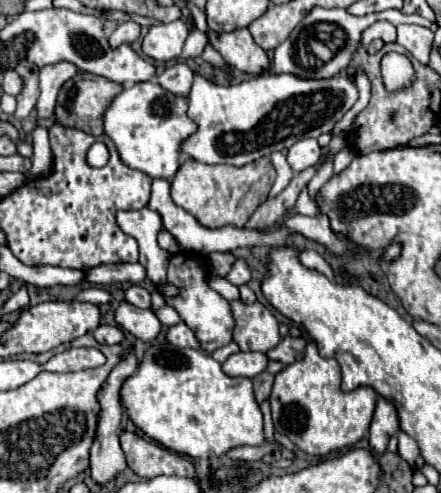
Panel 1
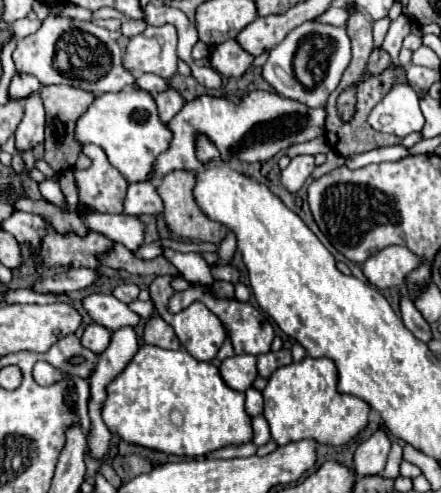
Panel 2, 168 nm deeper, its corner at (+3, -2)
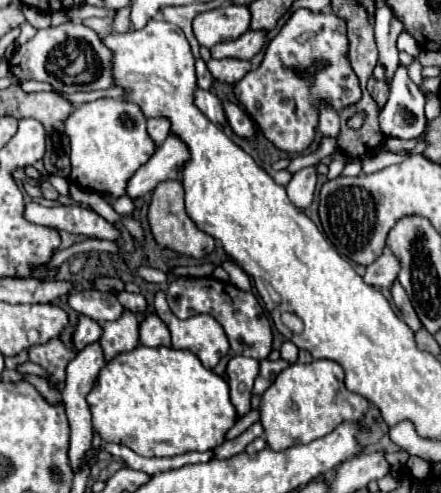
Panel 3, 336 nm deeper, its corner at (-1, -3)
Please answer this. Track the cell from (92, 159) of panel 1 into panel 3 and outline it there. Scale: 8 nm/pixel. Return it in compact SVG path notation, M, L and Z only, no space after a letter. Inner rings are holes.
M98 99L76 107L64 121L70 139L70 181L100 195L124 195L128 179L154 153L140 107L122 99Z

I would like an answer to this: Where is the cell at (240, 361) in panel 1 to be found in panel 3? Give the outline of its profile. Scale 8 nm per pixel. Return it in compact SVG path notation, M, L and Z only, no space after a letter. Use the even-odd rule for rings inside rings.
M234 355L226 367L228 383L230 383L230 397L236 407L238 417L244 417L250 411L250 397L252 397L252 383L258 375L258 361L252 357Z

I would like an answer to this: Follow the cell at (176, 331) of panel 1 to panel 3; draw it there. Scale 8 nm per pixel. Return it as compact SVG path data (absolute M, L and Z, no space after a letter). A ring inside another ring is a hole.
M150 313L140 323L140 343L146 347L160 347L160 345L168 347L170 345L170 331L160 321L158 315Z

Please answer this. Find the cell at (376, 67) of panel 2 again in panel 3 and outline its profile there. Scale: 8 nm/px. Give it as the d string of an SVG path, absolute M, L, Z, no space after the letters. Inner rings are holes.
M370 77L368 91L370 91L370 95L376 101L378 111L380 111L384 107L384 101L388 101L388 85L386 85L386 81L376 81L374 77Z

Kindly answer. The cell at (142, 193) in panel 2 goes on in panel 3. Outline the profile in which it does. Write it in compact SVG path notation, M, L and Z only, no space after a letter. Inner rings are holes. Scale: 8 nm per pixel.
M110 197L110 199L106 199L110 205L112 205L112 209L116 211L116 213L120 213L120 215L130 215L132 211L134 211L134 203L132 203L132 199L130 197L118 197L118 199L114 199L114 197Z

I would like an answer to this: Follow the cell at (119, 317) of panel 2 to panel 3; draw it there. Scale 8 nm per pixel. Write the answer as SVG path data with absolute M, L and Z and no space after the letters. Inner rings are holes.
M88 289L88 291L76 291L68 295L68 305L80 313L86 315L94 321L98 321L100 325L104 321L114 321L122 315L124 307L118 303L118 299L112 293L100 293L96 289Z

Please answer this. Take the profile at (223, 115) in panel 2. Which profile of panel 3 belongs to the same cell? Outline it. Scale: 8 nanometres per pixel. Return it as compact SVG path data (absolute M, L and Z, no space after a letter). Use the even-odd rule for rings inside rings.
M170 135L148 159L148 163L144 163L130 177L126 185L126 195L130 199L140 199L152 193L158 183L168 179L178 179L184 161L188 161L188 149L176 135Z

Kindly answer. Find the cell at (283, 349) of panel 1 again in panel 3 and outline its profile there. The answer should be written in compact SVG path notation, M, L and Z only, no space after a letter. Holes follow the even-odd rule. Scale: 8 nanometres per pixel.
M264 359L264 361L260 361L260 373L258 373L256 381L254 381L254 391L252 393L254 395L262 395L272 385L272 381L276 379L276 375L282 369L286 369L286 367L288 367L288 363L284 359L278 359L278 361Z

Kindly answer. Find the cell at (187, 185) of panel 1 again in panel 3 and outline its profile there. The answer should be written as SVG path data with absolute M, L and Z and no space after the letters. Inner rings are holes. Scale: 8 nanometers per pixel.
M164 181L154 189L152 201L150 201L150 207L148 207L148 227L150 227L154 241L160 247L168 247L168 249L172 249L180 255L202 259L214 249L214 239L210 235L206 235L204 231L200 231L192 223L192 219L186 215L184 189L182 189L180 181Z

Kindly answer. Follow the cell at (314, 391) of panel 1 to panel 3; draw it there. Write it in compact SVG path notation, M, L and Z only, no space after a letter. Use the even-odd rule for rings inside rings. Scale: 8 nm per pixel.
M328 359L312 361L310 365L302 365L302 363L288 365L274 379L274 383L264 391L264 395L260 399L260 423L264 427L264 439L266 439L266 445L274 451L284 451L292 445L310 443L314 439L320 439L320 437L332 433L336 429L336 425L340 425L342 421L360 421L366 411L368 411L368 401L362 395L350 393L344 387L342 367L336 361L328 361Z

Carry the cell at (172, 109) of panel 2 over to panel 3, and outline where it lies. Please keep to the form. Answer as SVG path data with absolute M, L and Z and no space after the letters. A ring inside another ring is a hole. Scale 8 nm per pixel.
M148 119L148 135L152 137L154 145L162 145L164 139L170 135L170 121L168 119Z

